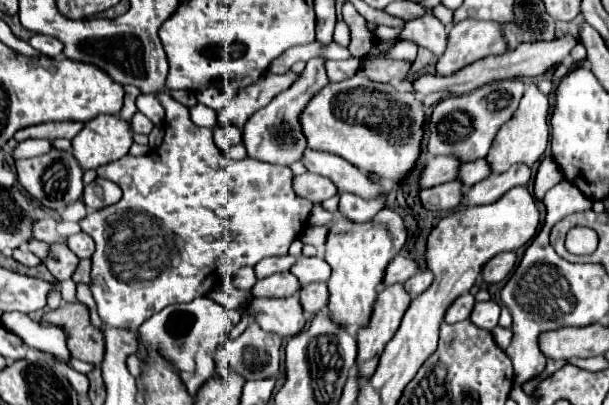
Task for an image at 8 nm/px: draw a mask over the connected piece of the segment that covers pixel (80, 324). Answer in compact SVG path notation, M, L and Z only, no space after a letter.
M81 302L65 304L43 316L41 324L55 324L67 332L67 346L73 358L99 366L103 360L103 332L89 320L89 308Z

